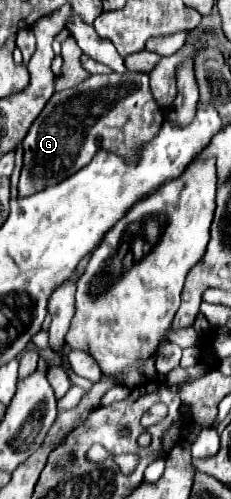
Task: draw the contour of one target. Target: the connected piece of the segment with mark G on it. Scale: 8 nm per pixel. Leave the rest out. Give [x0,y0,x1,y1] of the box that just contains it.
[18,73,164,195]

